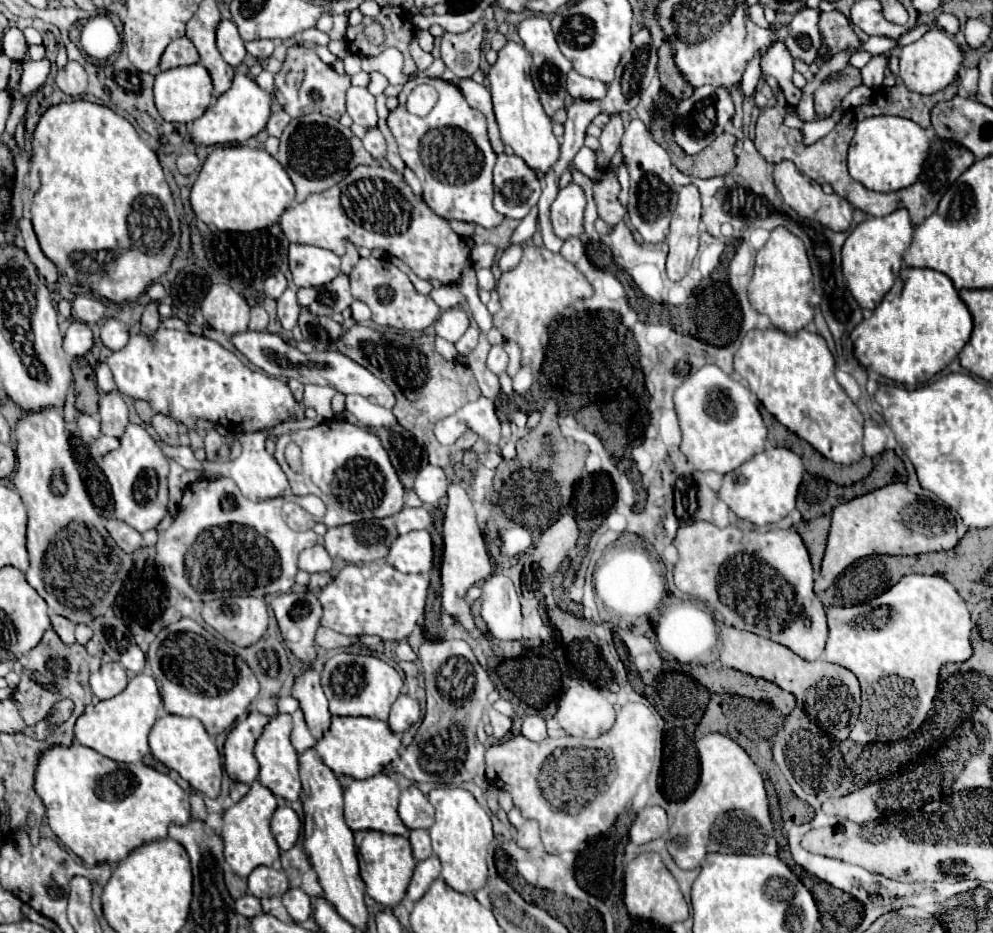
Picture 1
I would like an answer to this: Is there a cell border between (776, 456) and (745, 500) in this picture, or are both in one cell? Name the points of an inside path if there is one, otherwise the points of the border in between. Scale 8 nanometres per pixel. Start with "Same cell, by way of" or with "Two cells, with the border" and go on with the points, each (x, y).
Same cell, by way of (760, 478)

